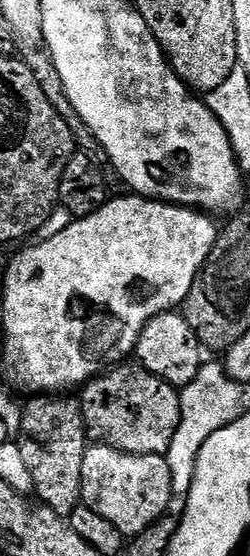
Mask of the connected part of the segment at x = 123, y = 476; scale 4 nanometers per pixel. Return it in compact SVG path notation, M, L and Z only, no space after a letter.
M102 445L88 446L81 461L82 506L101 513L124 537L142 535L161 516L168 514L171 503L171 467L161 455L134 455Z

